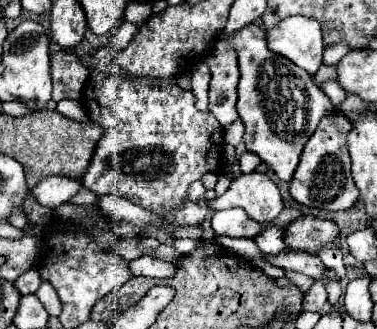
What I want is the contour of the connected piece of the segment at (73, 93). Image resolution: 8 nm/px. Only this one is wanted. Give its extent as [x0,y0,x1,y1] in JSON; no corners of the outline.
[52,50,90,100]

